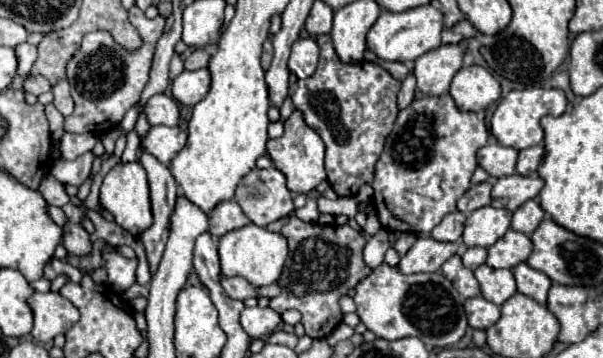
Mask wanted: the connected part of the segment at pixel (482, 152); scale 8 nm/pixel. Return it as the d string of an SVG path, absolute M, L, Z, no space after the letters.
M498 143L484 145L478 149L478 165L488 171L492 177L506 177L516 173L518 151L512 147L502 147Z

